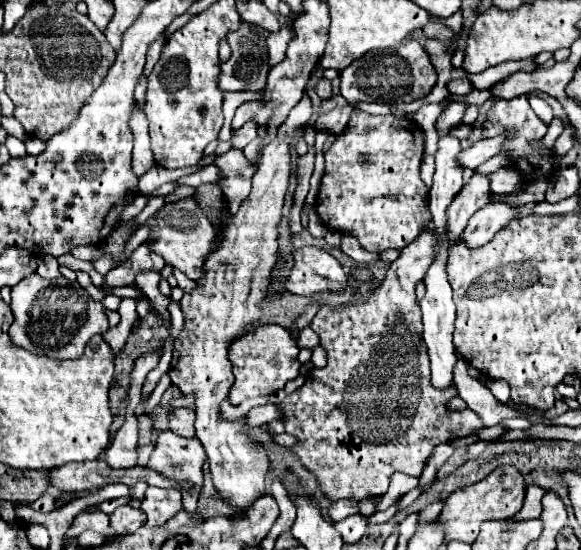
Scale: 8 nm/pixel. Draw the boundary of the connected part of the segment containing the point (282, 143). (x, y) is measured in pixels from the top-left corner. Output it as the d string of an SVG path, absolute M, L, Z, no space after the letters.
M305 95L291 109L287 121L279 127L279 135L275 135L275 141L271 141L261 155L257 153L257 147L259 141L263 141L263 135L253 139L243 149L247 157L255 157L255 161L259 161L251 193L239 205L237 215L225 219L221 247L203 263L203 277L197 281L197 287L185 293L181 299L185 323L173 345L169 377L173 385L177 385L183 393L193 393L197 397L197 439L205 447L205 453L211 461L209 467L215 487L221 491L223 499L227 499L229 505L237 505L241 509L239 513L247 511L255 503L257 493L265 487L267 453L259 443L253 443L243 433L245 419L219 419L219 403L227 399L233 381L231 361L227 359L227 353L229 345L235 341L235 335L259 319L259 303L263 301L269 283L267 277L271 273L271 267L277 263L277 225L281 219L283 197L293 169L289 149L291 141L295 141L295 137L301 135L303 127L309 125L311 111L311 101Z

